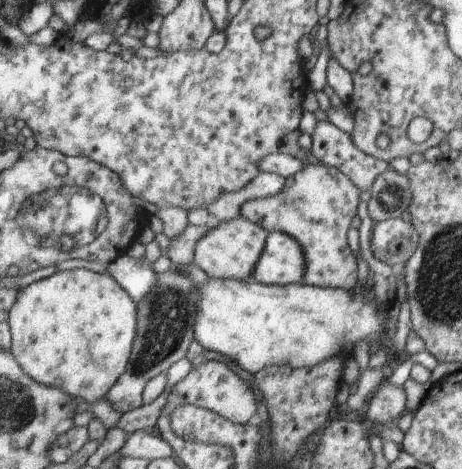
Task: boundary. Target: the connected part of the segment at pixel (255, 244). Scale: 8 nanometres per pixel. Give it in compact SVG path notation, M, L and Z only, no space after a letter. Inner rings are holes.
M237 216L235 219L218 222L195 243L192 264L213 279L251 281L254 268L263 254L268 233L250 219Z

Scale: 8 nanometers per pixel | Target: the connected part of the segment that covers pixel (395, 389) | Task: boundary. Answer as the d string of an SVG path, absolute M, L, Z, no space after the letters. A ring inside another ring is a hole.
M383 380L378 384L365 405L367 405L366 420L373 420L375 424L389 424L405 408L403 385L391 385Z

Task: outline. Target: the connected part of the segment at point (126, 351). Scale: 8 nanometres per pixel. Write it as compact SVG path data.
M76 268L55 271L19 290L15 306L8 312L10 353L17 359L27 375L35 382L63 389L77 400L87 403L99 400L113 388L113 383L123 374L131 354L135 334L135 308L132 298L109 273L97 273Z

